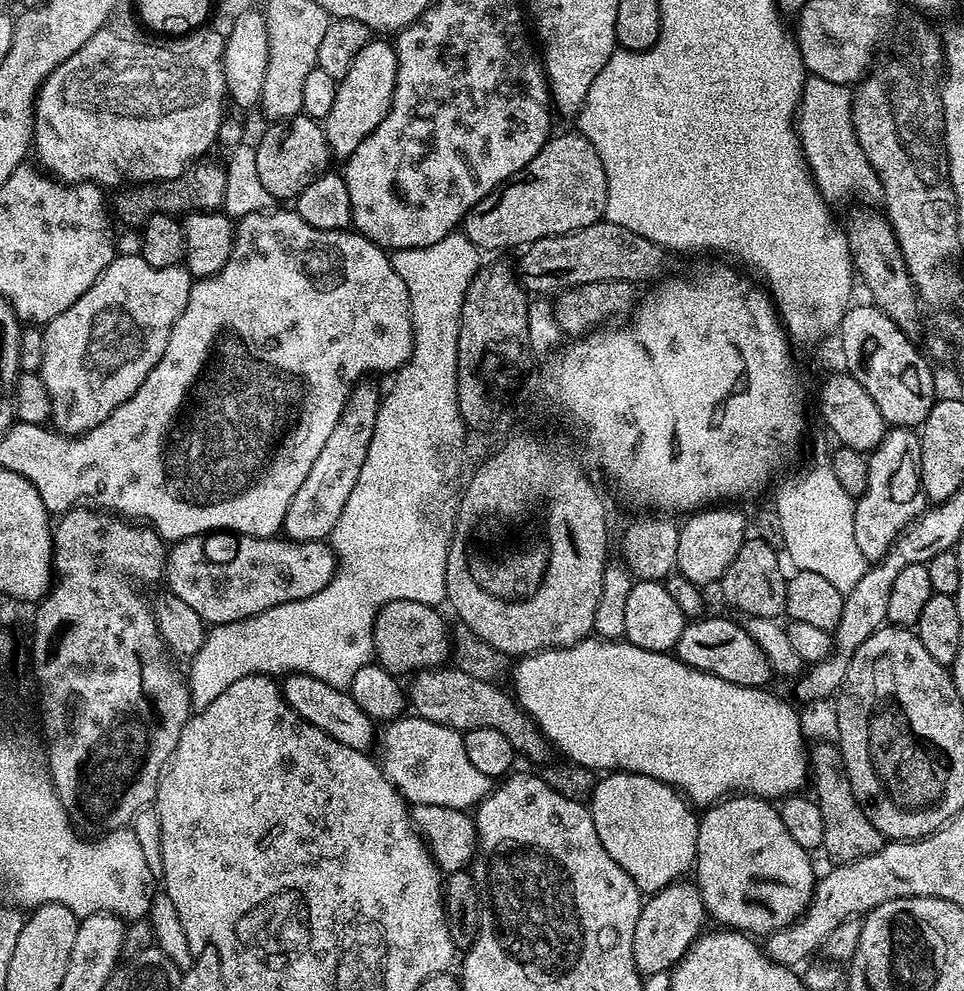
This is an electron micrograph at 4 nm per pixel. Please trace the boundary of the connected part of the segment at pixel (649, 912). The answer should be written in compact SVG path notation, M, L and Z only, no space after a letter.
M676 881L670 887L653 893L641 907L631 943L633 962L641 975L663 973L665 967L666 970L681 959L703 929L702 922L706 920L706 913L700 889L695 883L686 881Z

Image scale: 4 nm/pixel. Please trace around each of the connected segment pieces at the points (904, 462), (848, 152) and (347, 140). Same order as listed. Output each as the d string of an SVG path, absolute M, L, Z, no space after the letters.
M889 427L879 446L868 456L868 489L855 501L854 539L864 559L875 562L890 550L900 533L925 511L926 497L920 487L922 446L919 435L910 428Z
M813 75L805 79L804 93L800 95L795 119L800 149L804 151L804 160L816 189L828 202L844 200L851 192L861 192L864 196L881 195L880 177L870 166L852 125L852 98L853 93L845 85L826 82L826 78Z
M372 38L362 50L358 50L358 58L350 62L350 70L336 85L334 106L330 106L330 114L322 122L329 153L333 157L347 158L358 150L362 138L366 138L386 118L394 98L394 86L398 74L398 58L396 49L384 38Z

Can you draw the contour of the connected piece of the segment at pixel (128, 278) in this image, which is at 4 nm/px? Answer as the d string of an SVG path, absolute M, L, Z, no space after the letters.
M120 254L70 310L62 310L58 318L43 325L44 345L38 348L38 375L48 391L52 404L50 424L57 433L75 438L88 432L135 394L146 374L162 358L166 342L170 342L170 330L182 310L186 310L193 283L194 277L183 266L155 269L139 254Z

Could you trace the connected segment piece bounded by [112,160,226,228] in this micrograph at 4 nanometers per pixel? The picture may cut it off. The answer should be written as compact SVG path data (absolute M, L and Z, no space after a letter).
M199 160L190 164L184 172L174 179L152 181L148 184L129 185L118 193L113 213L127 227L138 228L148 221L152 215L185 216L192 212L217 211L221 206L225 192L225 169L207 160Z

